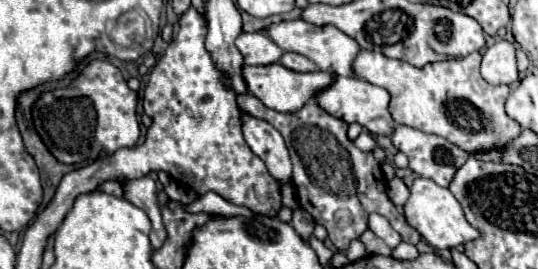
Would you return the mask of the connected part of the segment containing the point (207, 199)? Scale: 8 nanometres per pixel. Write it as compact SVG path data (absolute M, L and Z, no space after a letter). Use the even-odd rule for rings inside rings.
M213 191L207 192L195 202L186 205L186 207L190 213L206 212L224 216L239 215L249 218L257 216L248 208L234 205Z

